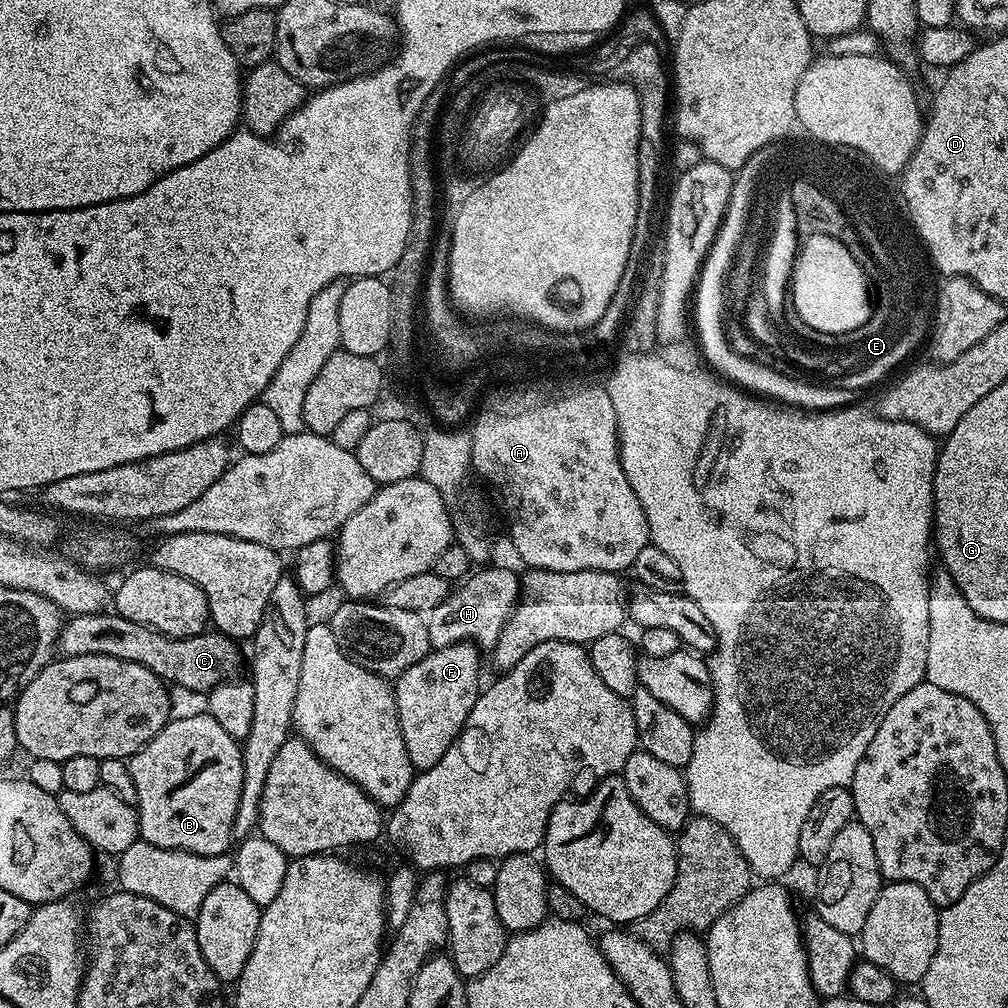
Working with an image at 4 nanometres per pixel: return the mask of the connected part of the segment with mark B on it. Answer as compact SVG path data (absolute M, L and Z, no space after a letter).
M207 711L169 719L166 727L158 730L158 734L128 760L130 778L134 778L134 787L138 790L138 802L134 807L140 823L140 839L159 848L203 856L225 855L234 844L234 814L238 814L238 798L242 798L241 747L241 741L230 738Z

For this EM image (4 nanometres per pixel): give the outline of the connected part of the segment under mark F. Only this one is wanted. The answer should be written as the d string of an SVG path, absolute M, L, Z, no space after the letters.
M455 644L431 649L410 670L395 677L394 691L398 706L398 722L402 726L402 742L410 754L413 769L434 766L450 750L460 736L470 710L482 691L480 684L481 649L475 644Z

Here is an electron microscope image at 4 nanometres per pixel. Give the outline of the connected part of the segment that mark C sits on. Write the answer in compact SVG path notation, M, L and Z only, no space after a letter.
M112 610L81 616L69 615L63 621L58 641L61 657L102 654L110 658L122 658L126 662L138 662L138 666L146 666L146 670L169 685L177 684L188 692L201 694L207 694L225 680L241 675L240 652L236 648L239 648L237 641L215 630L205 630L198 636L179 640L173 636L164 636L138 622L130 622L130 618L122 618Z

